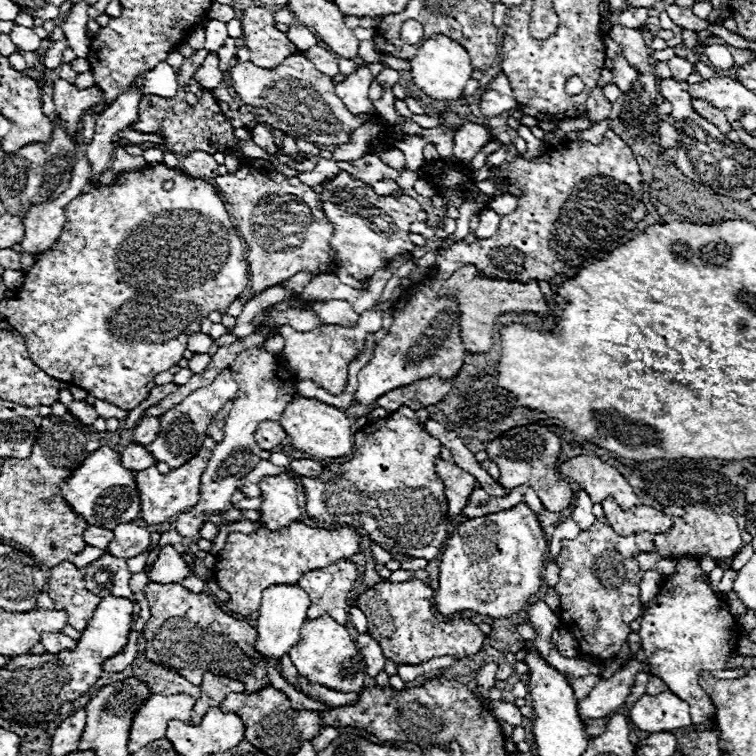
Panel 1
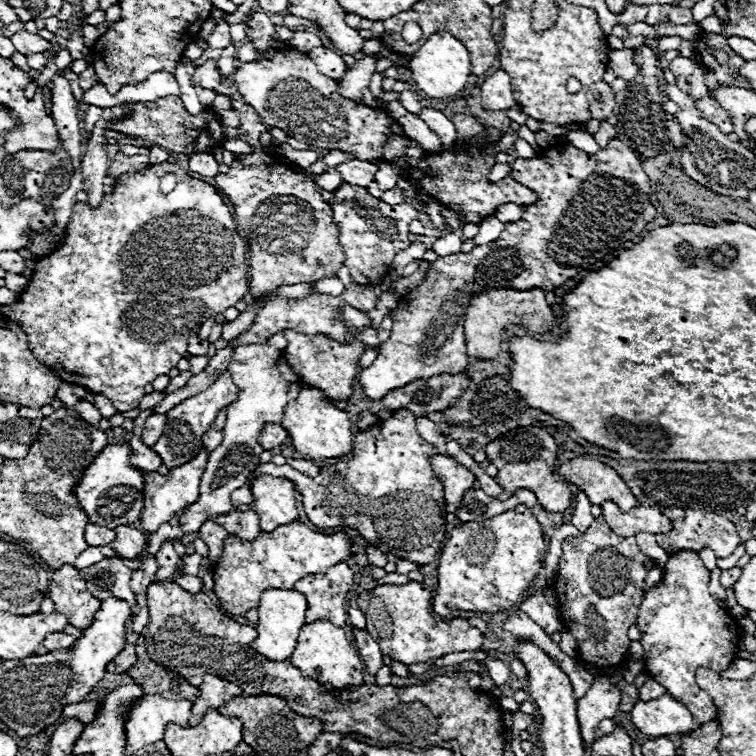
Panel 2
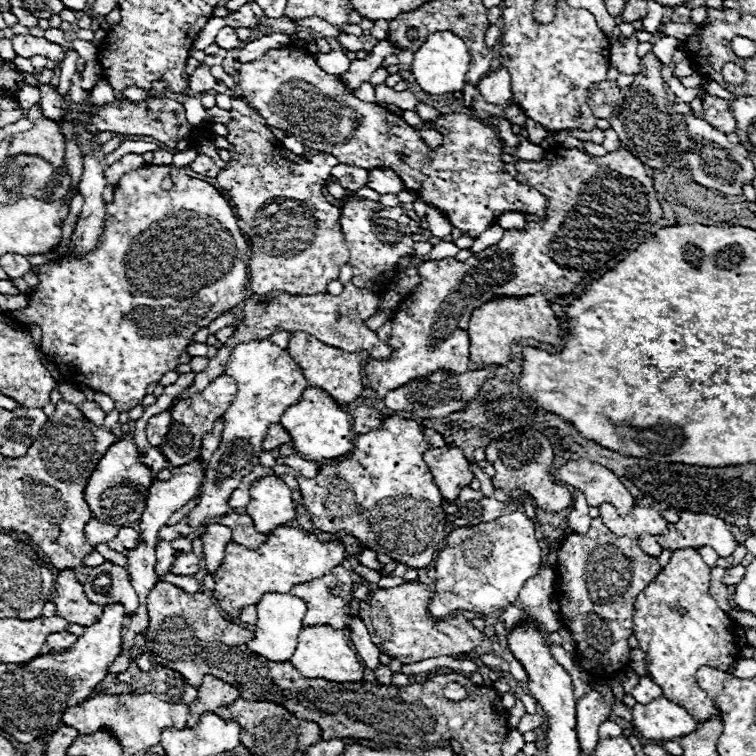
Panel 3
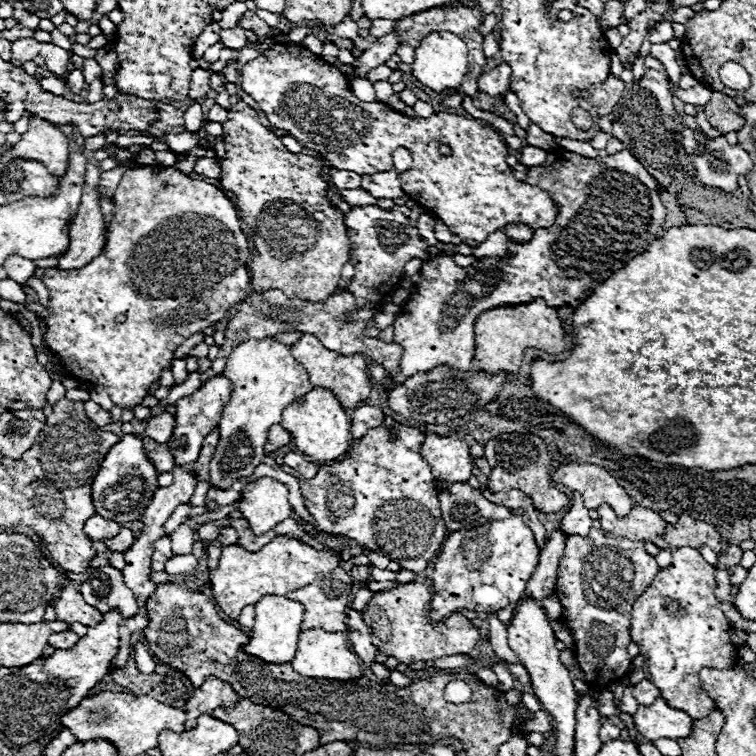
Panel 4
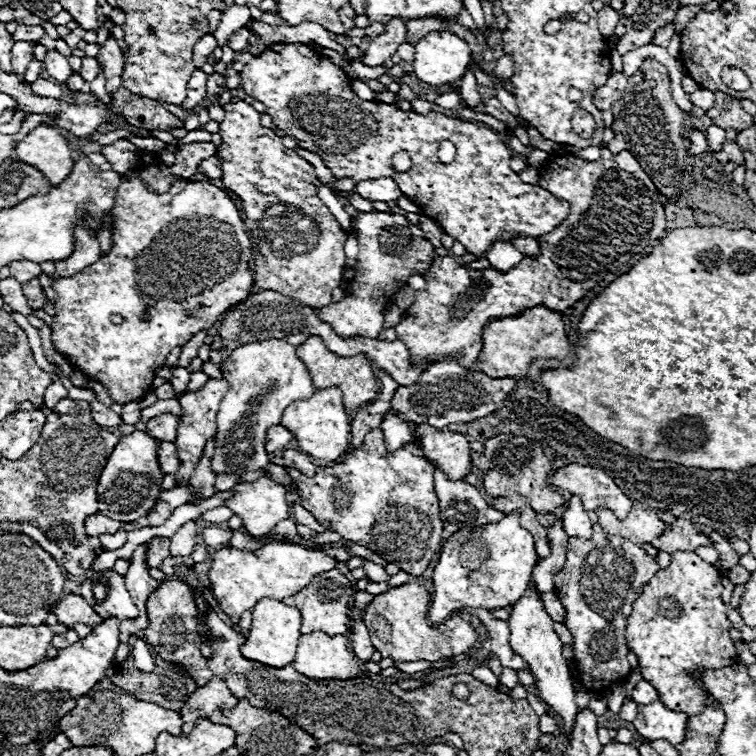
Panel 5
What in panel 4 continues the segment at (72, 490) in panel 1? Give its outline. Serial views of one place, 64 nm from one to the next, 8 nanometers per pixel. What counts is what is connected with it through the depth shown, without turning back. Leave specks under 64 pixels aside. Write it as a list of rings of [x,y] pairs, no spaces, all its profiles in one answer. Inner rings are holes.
[[[124,434],[116,446],[104,458],[100,472],[92,484],[92,500],[96,506],[96,514],[116,520],[116,522],[134,522],[140,520],[144,510],[148,508],[152,494],[158,486],[158,470],[152,466],[150,458],[144,450],[144,440],[138,434]]]

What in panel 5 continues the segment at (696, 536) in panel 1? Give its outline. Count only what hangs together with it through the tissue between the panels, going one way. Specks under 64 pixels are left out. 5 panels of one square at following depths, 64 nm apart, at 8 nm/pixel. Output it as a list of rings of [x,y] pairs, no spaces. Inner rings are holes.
[[[676,520],[672,524],[666,524],[664,534],[652,540],[652,546],[658,550],[664,550],[668,554],[674,554],[678,550],[696,550],[698,546],[712,546],[708,536],[698,534],[698,530],[688,520]]]

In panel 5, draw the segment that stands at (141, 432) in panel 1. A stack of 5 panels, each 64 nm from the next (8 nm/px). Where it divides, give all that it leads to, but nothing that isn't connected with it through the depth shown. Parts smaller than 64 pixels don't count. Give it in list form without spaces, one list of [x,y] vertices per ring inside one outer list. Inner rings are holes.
[[[160,414],[160,416],[152,418],[152,420],[148,420],[146,432],[150,436],[154,436],[156,440],[174,442],[178,426],[180,426],[180,418],[178,416],[174,416],[174,414]]]

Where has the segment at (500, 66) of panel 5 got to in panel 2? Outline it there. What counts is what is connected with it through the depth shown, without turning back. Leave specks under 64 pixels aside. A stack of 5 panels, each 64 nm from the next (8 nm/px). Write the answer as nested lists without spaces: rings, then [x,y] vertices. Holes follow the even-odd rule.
[[[496,70],[480,84],[480,96],[484,106],[492,110],[508,110],[516,106],[516,100],[512,96],[510,76],[504,70]]]

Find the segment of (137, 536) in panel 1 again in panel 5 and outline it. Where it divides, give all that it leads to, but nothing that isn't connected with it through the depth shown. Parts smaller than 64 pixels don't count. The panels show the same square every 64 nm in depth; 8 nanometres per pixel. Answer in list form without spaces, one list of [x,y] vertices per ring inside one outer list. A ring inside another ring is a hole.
[[[118,530],[116,534],[102,534],[100,536],[100,540],[102,540],[102,548],[106,548],[106,550],[116,550],[116,548],[120,548],[120,546],[124,546],[124,542],[126,542],[126,532],[124,530]]]

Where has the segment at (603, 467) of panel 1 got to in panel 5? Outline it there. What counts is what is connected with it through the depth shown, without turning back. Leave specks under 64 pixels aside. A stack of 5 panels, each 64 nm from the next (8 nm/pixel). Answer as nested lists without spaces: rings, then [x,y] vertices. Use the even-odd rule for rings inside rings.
[[[568,464],[554,472],[550,484],[578,496],[584,510],[588,512],[608,508],[616,514],[616,518],[626,518],[632,510],[632,500],[614,484],[614,480],[602,468]]]

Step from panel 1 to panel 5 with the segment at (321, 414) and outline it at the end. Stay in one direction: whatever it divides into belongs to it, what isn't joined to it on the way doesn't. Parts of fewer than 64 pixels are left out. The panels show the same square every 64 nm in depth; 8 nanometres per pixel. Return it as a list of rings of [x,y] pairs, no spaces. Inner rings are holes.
[[[324,388],[316,390],[306,400],[296,400],[288,410],[284,410],[282,426],[288,426],[292,430],[300,450],[316,460],[338,460],[350,444],[350,416],[344,410],[342,394],[338,388]]]

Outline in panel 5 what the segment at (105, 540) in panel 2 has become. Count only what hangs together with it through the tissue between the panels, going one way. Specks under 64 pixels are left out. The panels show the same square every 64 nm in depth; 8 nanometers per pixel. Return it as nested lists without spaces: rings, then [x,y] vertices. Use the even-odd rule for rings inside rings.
[[[100,512],[90,514],[84,520],[84,524],[86,524],[86,532],[88,534],[96,534],[96,536],[98,534],[114,534],[114,532],[118,532],[122,528],[122,522],[112,520],[112,518],[108,518],[108,516],[100,514]]]

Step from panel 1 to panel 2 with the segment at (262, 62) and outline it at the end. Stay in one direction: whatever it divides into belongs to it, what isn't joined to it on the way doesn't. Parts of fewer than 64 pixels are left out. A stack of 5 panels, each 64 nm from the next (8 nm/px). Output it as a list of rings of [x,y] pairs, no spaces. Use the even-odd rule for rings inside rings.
[[[252,12],[252,14],[248,16],[248,20],[246,20],[246,28],[248,28],[248,38],[250,38],[250,40],[258,46],[258,50],[260,50],[258,60],[262,60],[264,54],[266,54],[268,50],[272,50],[272,48],[266,48],[266,44],[268,44],[268,40],[270,40],[272,36],[276,36],[274,24],[270,22],[268,14],[264,14],[264,12]]]

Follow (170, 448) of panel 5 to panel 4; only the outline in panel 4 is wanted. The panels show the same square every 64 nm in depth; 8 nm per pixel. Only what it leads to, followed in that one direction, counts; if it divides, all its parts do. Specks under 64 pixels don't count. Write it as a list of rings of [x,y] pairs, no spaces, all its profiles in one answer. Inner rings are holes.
[[[142,436],[142,438],[144,438],[144,446],[146,446],[146,452],[148,452],[148,458],[154,462],[156,470],[172,472],[176,468],[176,464],[174,464],[174,458],[172,458],[172,452],[170,452],[168,444],[156,444],[146,436]]]

